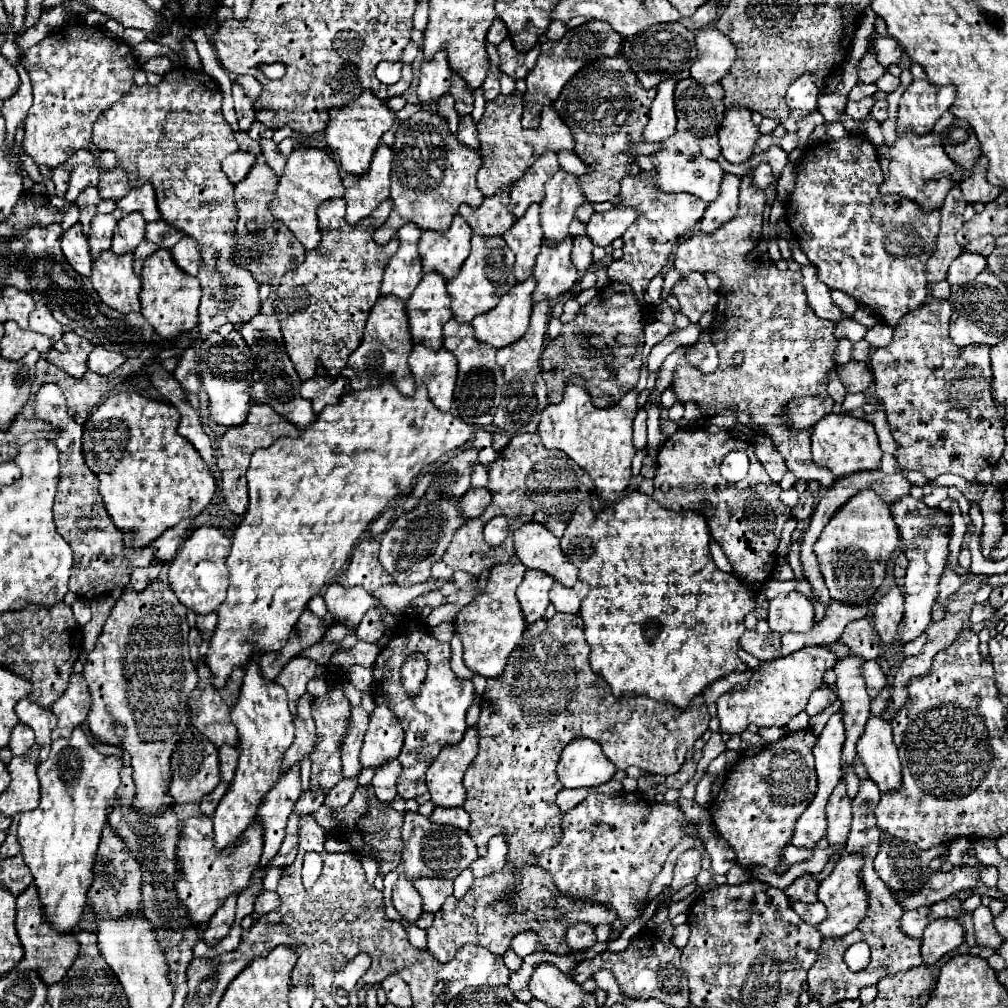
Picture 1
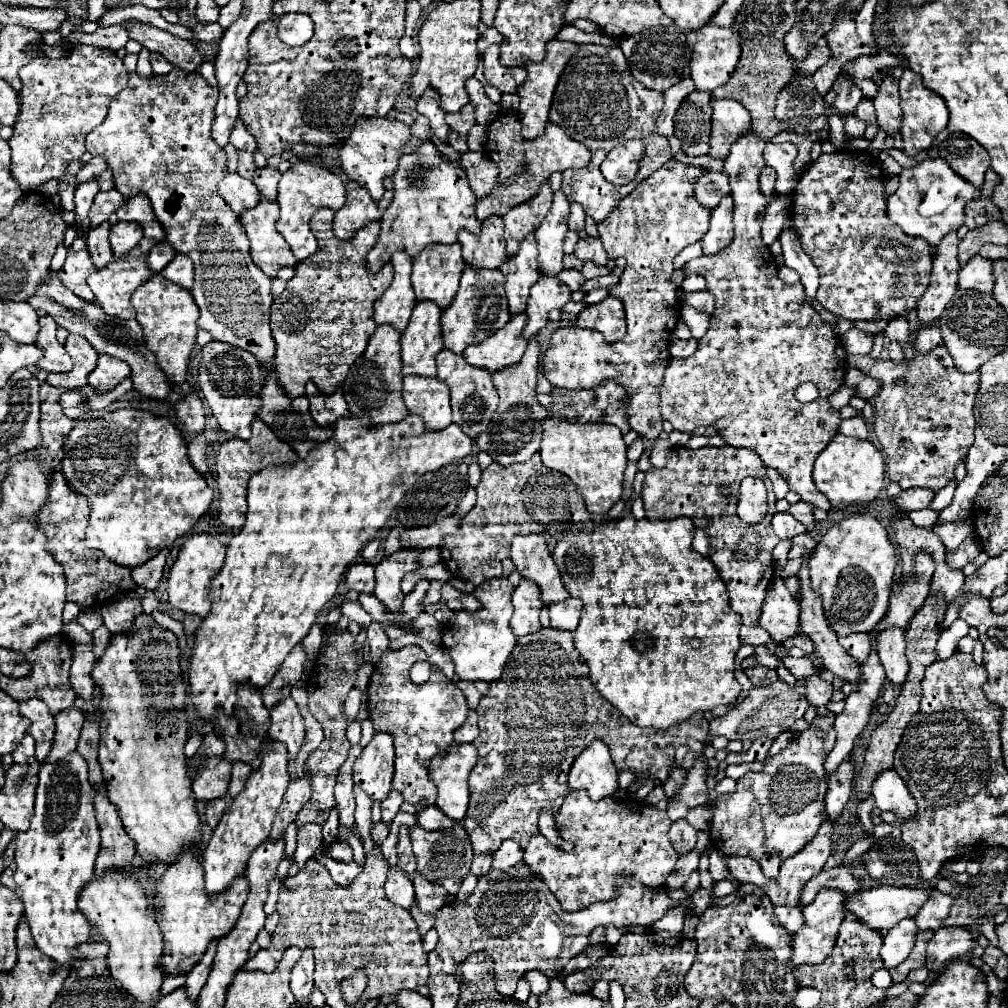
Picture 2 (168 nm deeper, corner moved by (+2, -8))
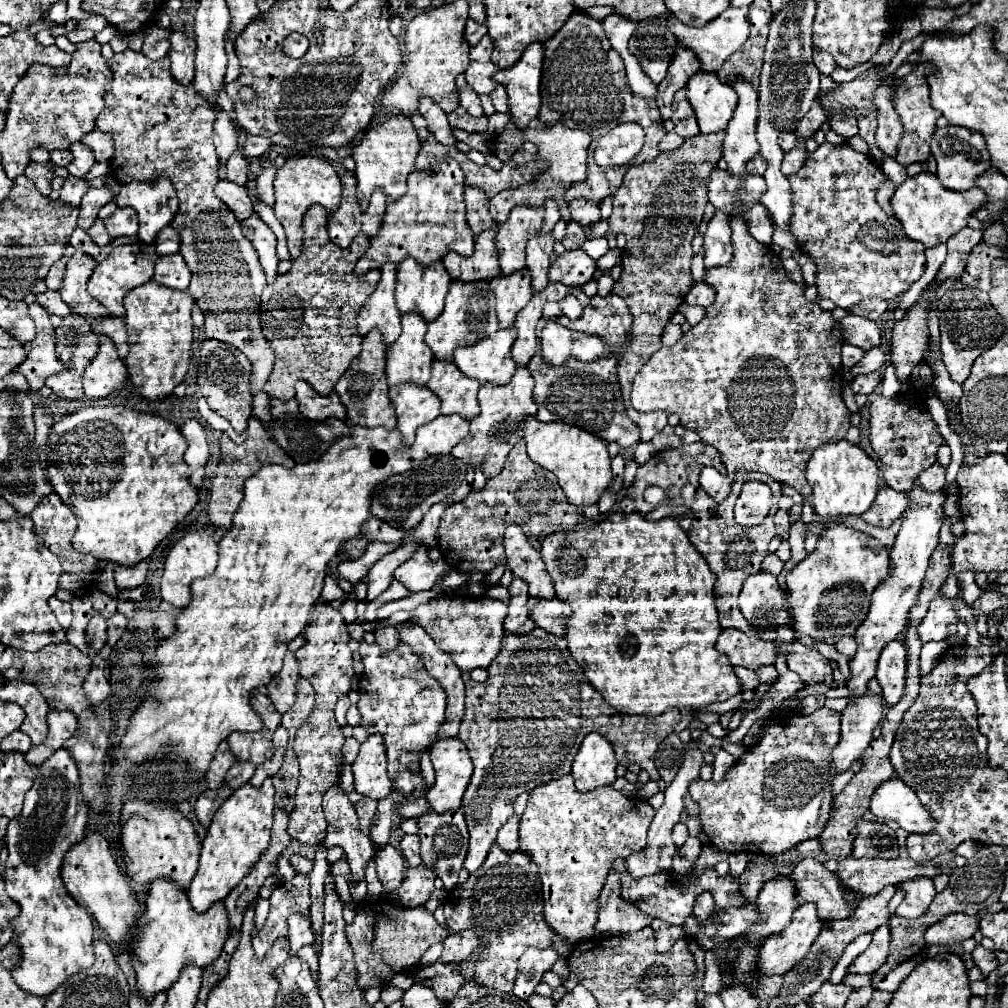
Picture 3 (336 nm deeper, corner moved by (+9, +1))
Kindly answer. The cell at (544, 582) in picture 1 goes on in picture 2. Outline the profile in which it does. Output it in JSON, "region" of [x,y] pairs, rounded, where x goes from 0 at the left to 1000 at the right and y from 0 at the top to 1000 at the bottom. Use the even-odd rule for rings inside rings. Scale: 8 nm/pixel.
{"region":[[[516,576],[516,580],[508,588],[508,598],[510,598],[510,610],[506,616],[506,622],[512,630],[524,630],[532,628],[536,620],[536,604],[540,602],[536,596],[536,584],[528,576]]]}

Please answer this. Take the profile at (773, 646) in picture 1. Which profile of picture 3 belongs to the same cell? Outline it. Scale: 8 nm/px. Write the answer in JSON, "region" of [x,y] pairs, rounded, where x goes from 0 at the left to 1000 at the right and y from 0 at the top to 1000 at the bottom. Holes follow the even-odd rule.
{"region":[[[731,661],[731,663],[729,663],[729,669],[733,671],[733,675],[735,675],[739,687],[747,687],[747,685],[753,681],[753,673],[751,673],[749,665],[743,665],[743,663],[735,663],[735,661]]]}

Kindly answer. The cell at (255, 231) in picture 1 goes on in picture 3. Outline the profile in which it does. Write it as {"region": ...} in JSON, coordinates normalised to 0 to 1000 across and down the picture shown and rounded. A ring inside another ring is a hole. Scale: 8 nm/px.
{"region":[[[251,210],[245,218],[239,218],[239,228],[241,228],[241,234],[245,238],[249,238],[251,246],[255,248],[257,260],[259,260],[263,272],[265,274],[275,272],[275,262],[277,262],[277,256],[273,250],[275,236],[269,230],[269,226]]]}

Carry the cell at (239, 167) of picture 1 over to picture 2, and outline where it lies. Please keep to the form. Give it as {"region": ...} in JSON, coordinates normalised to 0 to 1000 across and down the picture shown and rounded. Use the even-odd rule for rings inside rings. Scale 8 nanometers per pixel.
{"region":[[[226,172],[216,184],[216,191],[234,213],[240,213],[244,207],[250,207],[258,201],[254,184],[248,178],[238,176],[236,172]]]}

